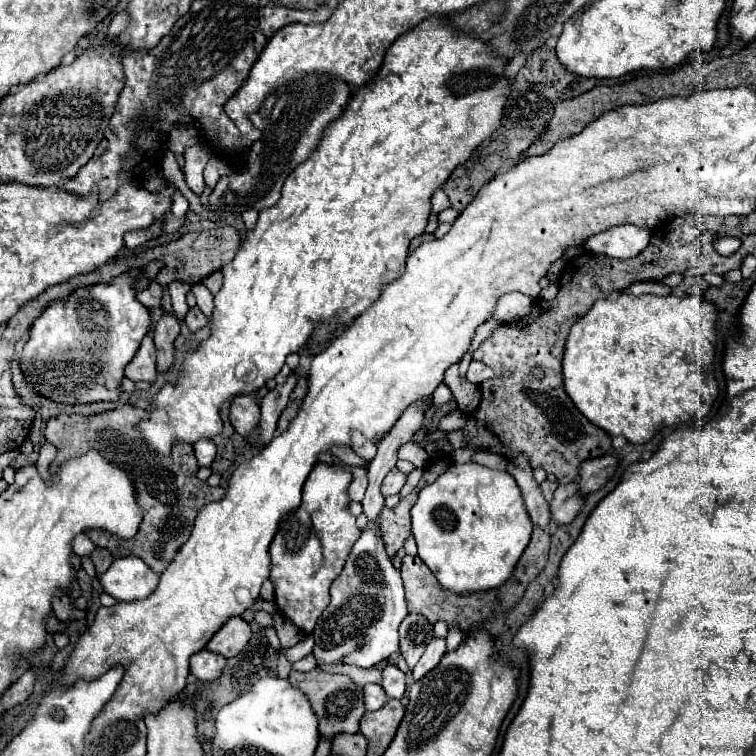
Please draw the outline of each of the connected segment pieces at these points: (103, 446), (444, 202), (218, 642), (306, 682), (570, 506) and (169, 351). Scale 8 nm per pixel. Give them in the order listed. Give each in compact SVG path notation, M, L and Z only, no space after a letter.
M118 406L112 412L104 412L98 416L68 416L64 418L50 418L44 436L46 442L56 446L58 454L54 462L50 464L50 470L54 472L60 462L68 458L78 458L86 454L88 450L98 450L106 460L124 466L132 474L132 484L136 490L136 498L142 510L142 524L134 538L122 540L106 530L88 530L88 538L102 548L108 548L116 558L118 556L138 556L142 558L152 570L164 572L168 564L174 560L176 552L182 548L182 544L190 538L194 520L204 504L222 500L224 490L222 488L210 488L206 482L200 482L196 478L198 462L194 456L194 450L190 444L174 442L172 454L168 458L156 458L158 454L148 446L148 442L138 432L138 424L148 418L148 412L136 406Z
M440 188L434 196L432 196L432 212L442 212L442 210L446 210L446 208L450 208L450 202L448 202L448 196L444 194L444 190Z
M234 616L214 634L214 638L206 644L206 650L218 652L224 658L232 658L248 644L250 636L252 636L250 624L242 616Z
M314 668L310 672L292 670L290 672L290 682L292 682L292 686L300 688L308 696L308 700L312 702L312 708L320 718L320 734L324 738L334 738L338 732L346 732L346 734L356 734L358 732L360 718L366 712L362 686L360 686L360 692L358 692L358 686L348 676L330 674L330 672L324 672L320 668Z
M570 482L570 484L562 484L558 486L558 490L554 492L554 498L550 502L550 514L554 522L572 522L578 512L584 506L584 496L578 494L578 484Z
M166 314L154 330L154 342L158 352L158 370L166 372L174 364L174 340L180 334L180 322L176 316Z

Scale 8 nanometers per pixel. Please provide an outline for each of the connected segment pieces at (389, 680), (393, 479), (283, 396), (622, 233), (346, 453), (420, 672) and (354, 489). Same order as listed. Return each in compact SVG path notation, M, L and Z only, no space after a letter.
M388 664L384 668L384 680L382 680L382 688L386 690L386 694L390 698L402 698L406 692L406 674L396 666L396 664Z
M390 470L388 476L382 482L382 496L394 496L402 490L402 486L406 484L406 474L402 474L400 470Z
M290 372L286 384L278 384L274 390L270 390L270 392L262 398L260 438L258 438L258 442L254 444L254 448L262 448L262 446L266 446L266 444L272 440L274 430L276 430L276 422L278 422L282 410L286 408L288 398L290 398L290 394L292 394L296 382L298 382L296 372Z
M618 226L596 234L584 242L584 248L596 254L606 254L612 258L634 258L650 242L650 230L636 226Z
M332 446L330 452L332 452L336 458L340 458L344 464L348 464L348 466L362 466L362 464L366 464L366 462L364 462L362 458L358 458L348 446Z
M432 638L432 642L426 646L422 658L418 660L418 664L412 670L414 678L420 680L424 674L428 674L440 662L444 652L446 652L446 640L444 638Z
M366 476L354 478L354 480L352 480L352 484L350 484L350 500L356 500L356 502L360 502L360 500L364 498L366 484L368 484L368 478L366 478Z

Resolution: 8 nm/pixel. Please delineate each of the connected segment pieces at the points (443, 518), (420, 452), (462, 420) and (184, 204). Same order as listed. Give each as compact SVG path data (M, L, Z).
M468 462L452 464L434 484L420 490L412 508L412 534L416 536L418 556L426 562L432 574L436 574L438 582L454 594L468 594L496 588L510 578L518 558L530 542L532 520L526 512L516 480L506 470Z
M412 440L400 447L398 458L411 462L419 469L423 469L430 460L428 453Z
M454 410L454 412L446 414L446 416L440 420L440 424L438 424L438 428L444 430L444 432L460 430L460 428L464 428L464 426L466 426L466 414L460 412L460 410Z
M176 188L176 192L172 194L172 214L174 216L184 216L188 210L188 200L182 196L182 192Z

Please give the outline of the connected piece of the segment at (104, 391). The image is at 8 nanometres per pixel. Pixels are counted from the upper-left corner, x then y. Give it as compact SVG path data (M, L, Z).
M124 272L110 282L98 282L86 288L76 288L68 298L52 302L52 306L48 306L48 310L44 310L44 314L36 318L30 328L30 338L18 358L20 370L36 394L68 406L120 398L124 368L134 358L142 338L146 336L152 324L150 310L136 298L134 282L136 278Z

